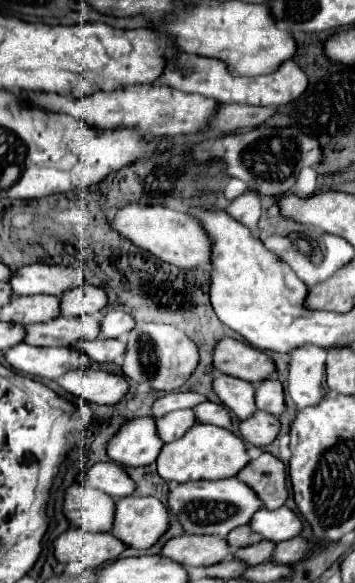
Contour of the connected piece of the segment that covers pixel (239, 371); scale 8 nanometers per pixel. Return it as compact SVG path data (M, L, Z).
M222 338L214 346L212 366L222 374L236 376L252 384L266 380L274 372L274 362L266 352L234 338Z

